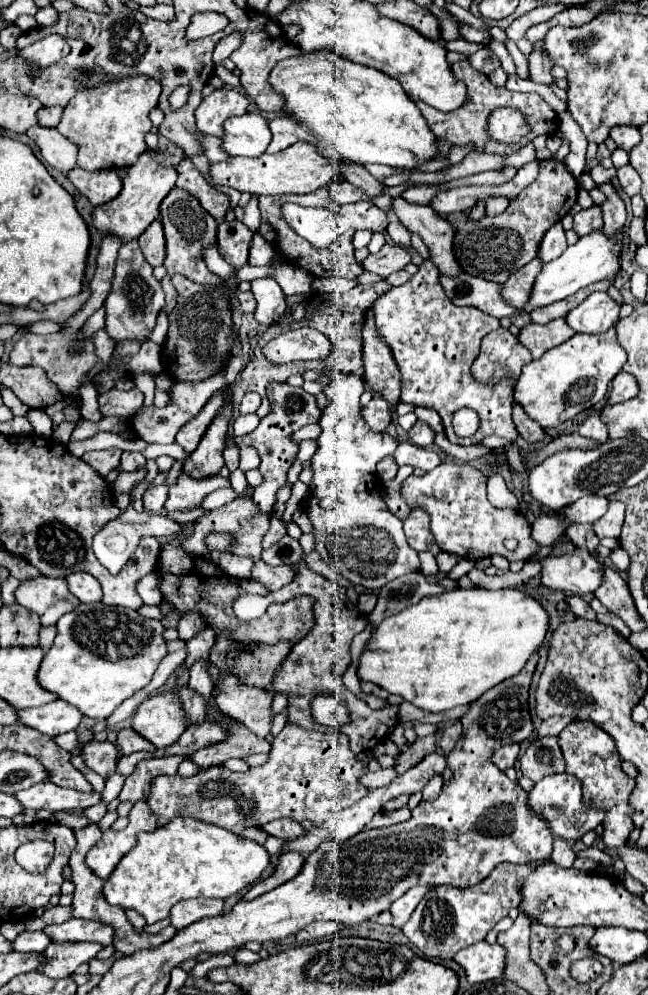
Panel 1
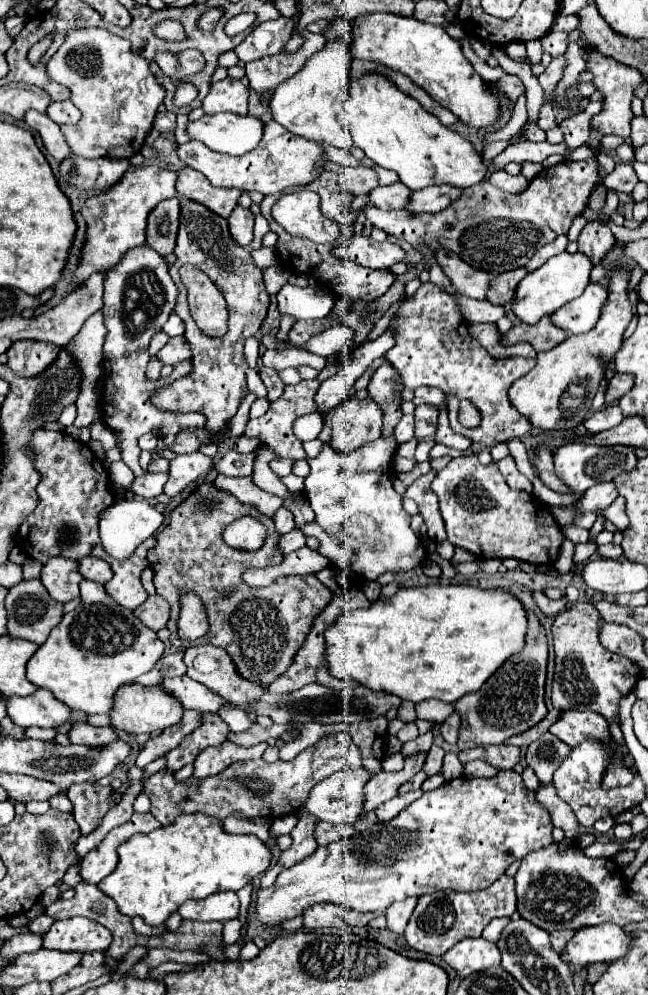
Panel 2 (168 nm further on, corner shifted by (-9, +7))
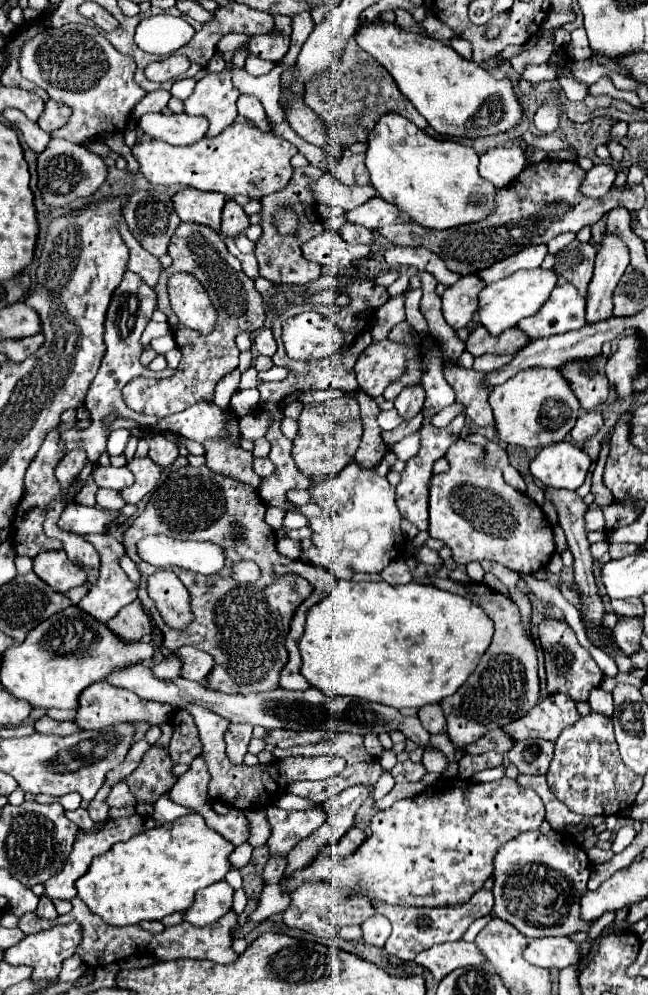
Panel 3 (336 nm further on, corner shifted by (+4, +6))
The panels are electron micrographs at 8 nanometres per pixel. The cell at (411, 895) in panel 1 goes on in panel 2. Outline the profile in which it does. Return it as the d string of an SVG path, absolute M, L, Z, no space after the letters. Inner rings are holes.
M409 897L409 899L405 899L405 901L393 903L393 905L385 911L387 929L393 931L393 933L397 933L397 935L403 935L405 925L407 925L407 919L411 917L411 911L415 909L415 903L417 903L417 897Z

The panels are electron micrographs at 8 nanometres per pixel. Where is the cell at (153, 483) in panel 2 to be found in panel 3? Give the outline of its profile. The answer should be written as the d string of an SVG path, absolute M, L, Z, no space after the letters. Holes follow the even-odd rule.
M96 466L94 468L94 480L102 488L112 488L112 490L120 492L120 488L128 488L130 484L134 484L134 474L126 466L122 466L122 468Z

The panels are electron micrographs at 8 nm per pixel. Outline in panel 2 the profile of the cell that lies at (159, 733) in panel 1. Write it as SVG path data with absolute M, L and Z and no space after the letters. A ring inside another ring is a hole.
M127 683L115 691L109 717L111 717L111 727L117 731L127 731L135 735L153 733L157 729L167 729L171 725L177 725L183 717L183 707L179 707L179 703L175 703L175 699L171 699L165 691L159 691L159 687Z

